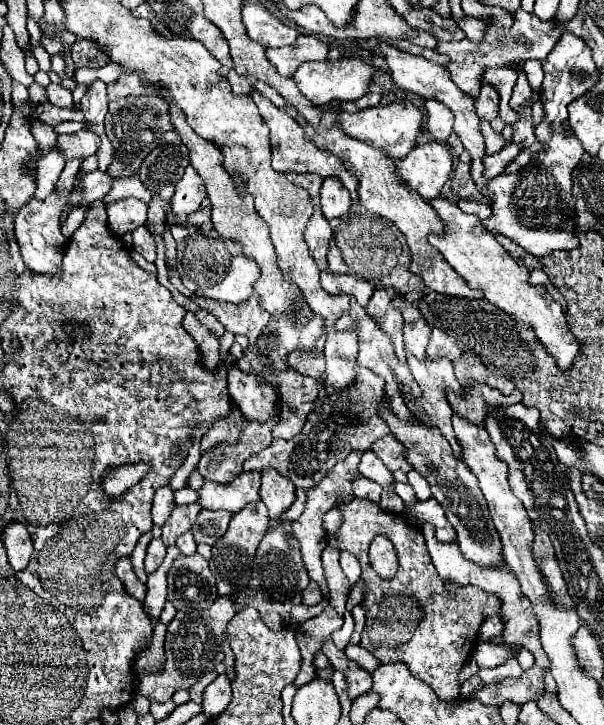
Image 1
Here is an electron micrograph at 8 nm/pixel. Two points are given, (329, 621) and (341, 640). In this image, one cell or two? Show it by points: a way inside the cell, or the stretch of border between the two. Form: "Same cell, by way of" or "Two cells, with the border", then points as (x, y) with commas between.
Two cells, with the border (330, 638), (330, 636), (335, 631), (338, 631), (343, 626), (343, 618)

